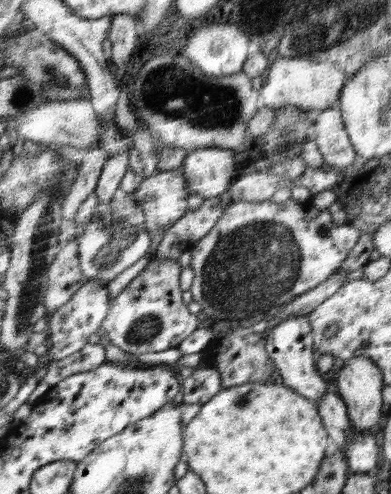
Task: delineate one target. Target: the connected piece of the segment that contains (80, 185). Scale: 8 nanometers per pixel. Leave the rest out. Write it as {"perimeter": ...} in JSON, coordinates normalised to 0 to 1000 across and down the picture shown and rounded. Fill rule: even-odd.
{"perimeter":[[[251,289],[225,302],[223,314],[202,330],[182,383],[169,393],[159,417],[159,441],[189,439],[225,395],[243,389],[266,332],[276,322],[276,306]]]}

